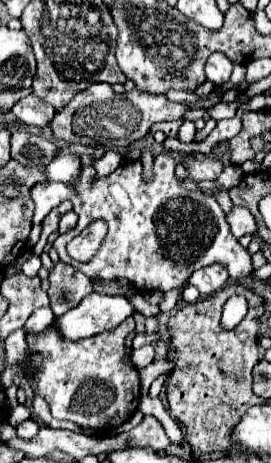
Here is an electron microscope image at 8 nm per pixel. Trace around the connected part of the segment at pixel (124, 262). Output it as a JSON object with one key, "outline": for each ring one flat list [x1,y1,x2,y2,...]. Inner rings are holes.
{"outline":[[158,155,154,157,156,163,156,179,154,183,144,183,142,179,142,165,140,161,130,163,130,165,120,165,114,173,98,179,98,183,94,183,92,187,88,187,88,175,96,175,96,169,84,167,82,173,78,175,78,181,74,185,74,189,70,189,70,185,62,185,62,183,38,183,32,187,32,201,36,205,34,209,34,223,40,223,48,211,56,205,60,205,62,201,70,201,73,205,73,211,78,215,76,227,68,233,59,235,54,241,54,248,59,254,59,258,64,263,72,265,78,271,82,271,84,275,88,275,90,279,102,279,102,281,116,281,116,279,128,279,132,283,132,287,136,291,172,291,172,289,180,289,188,277,210,263,220,263,228,269,232,279,242,279,248,277,252,273,252,255,248,253,248,249,244,249,238,239,230,233,230,227,224,219,224,211,220,209,220,205,216,203,216,199,206,197,202,193,192,193,186,191,174,177,172,167,176,167,174,159,170,155],[96,219,104,219,108,223,108,235,102,241,102,247,98,251,98,255,88,262,72,262,72,258,66,254,66,245,76,236,79,235,88,223,96,221]]}

